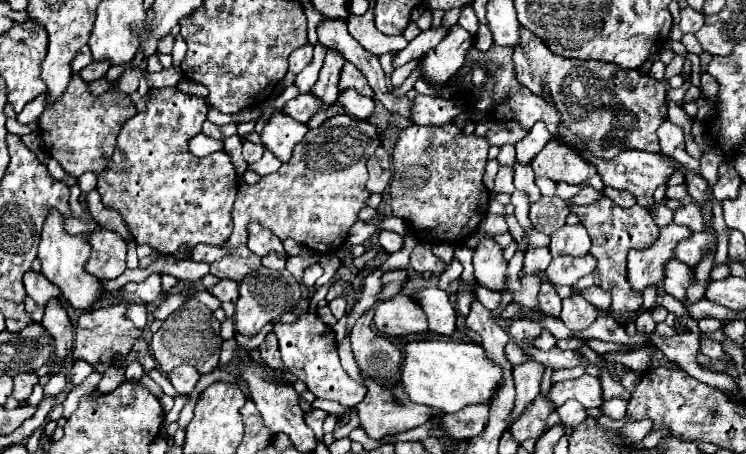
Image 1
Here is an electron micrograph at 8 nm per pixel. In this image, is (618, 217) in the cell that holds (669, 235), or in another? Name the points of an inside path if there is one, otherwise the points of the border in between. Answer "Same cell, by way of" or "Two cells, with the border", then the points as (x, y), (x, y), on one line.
Two cells, with the border (642, 293), (636, 292), (628, 282), (627, 255), (631, 249), (644, 249), (652, 246), (652, 244), (658, 239), (660, 229)

